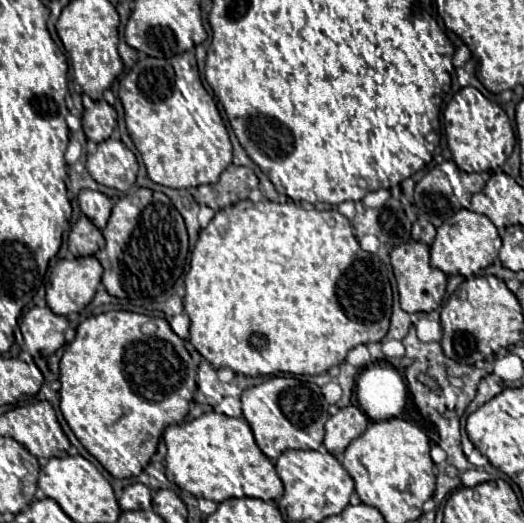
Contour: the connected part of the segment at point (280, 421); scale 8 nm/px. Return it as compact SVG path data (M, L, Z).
M270 377L268 381L254 385L242 393L244 417L252 427L258 447L270 459L278 459L280 453L284 453L286 449L320 449L324 441L324 423L330 417L328 409L330 409L330 403L324 399L320 387L314 383L304 383L296 377Z

